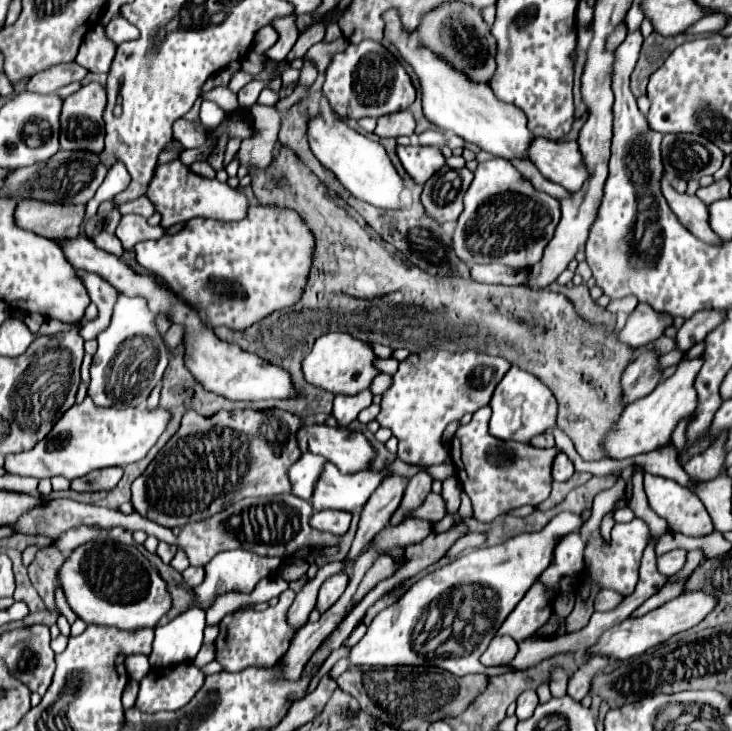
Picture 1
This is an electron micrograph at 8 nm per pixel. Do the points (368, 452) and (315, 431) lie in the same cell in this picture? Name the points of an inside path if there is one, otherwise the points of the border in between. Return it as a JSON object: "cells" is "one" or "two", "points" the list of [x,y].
{"cells":"one","points":[[333,448]]}

